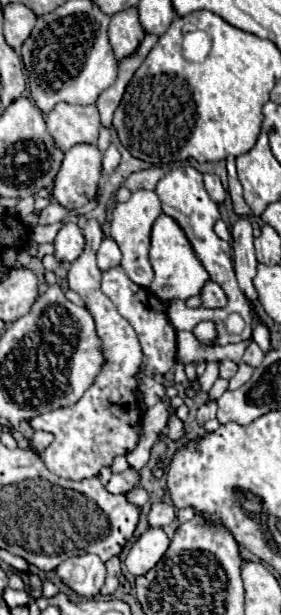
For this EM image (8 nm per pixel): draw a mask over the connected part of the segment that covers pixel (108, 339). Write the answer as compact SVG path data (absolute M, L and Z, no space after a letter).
M88 221L88 225L84 227L84 239L86 239L84 251L70 265L68 277L66 277L68 287L82 297L88 313L96 321L96 333L98 333L98 337L102 341L102 357L104 357L102 369L100 369L98 377L94 379L92 387L82 395L82 399L78 403L74 403L70 407L60 407L60 409L54 409L54 411L48 411L48 413L42 413L42 415L36 415L36 417L28 419L28 423L30 423L30 427L34 431L48 431L48 433L54 435L54 441L42 453L42 461L46 463L46 467L52 473L56 473L58 477L72 479L72 481L82 481L82 479L88 479L88 477L96 477L102 467L112 465L114 457L130 453L138 445L140 423L142 423L140 391L138 391L138 379L136 379L136 375L142 371L142 349L140 349L140 343L138 343L138 337L136 337L136 331L132 329L132 325L116 311L112 301L100 291L102 271L96 267L96 249L100 247L102 237L104 235L102 235L100 225L96 221Z

